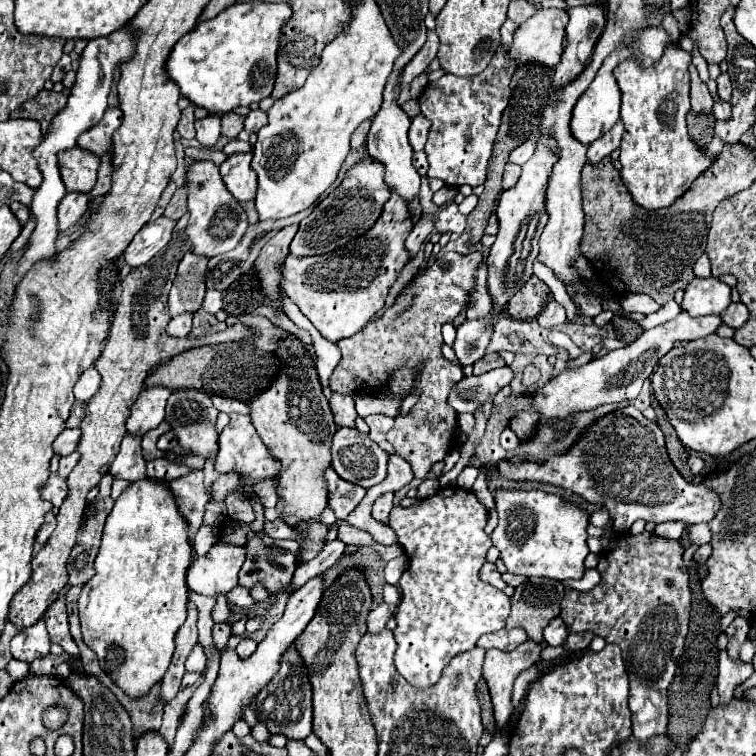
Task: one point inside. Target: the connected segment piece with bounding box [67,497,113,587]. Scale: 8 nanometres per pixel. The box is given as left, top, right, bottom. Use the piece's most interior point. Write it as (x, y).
(80, 565)

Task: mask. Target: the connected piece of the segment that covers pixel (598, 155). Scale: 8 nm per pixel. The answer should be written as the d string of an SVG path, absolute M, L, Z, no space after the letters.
M617 121L615 127L613 127L609 133L605 133L603 137L595 139L595 141L589 145L587 161L589 161L591 165L597 165L597 163L601 163L605 157L609 157L615 149L619 149L621 135L623 135L623 121Z

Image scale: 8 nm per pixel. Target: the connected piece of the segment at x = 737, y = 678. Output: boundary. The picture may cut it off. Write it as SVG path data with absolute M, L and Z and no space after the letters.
M727 653L718 655L718 676L716 688L719 689L719 707L727 705L733 699L733 689L755 673L751 663L731 661Z

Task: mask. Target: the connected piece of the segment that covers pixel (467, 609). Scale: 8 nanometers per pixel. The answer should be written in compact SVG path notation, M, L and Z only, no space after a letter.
M439 489L413 507L395 505L389 527L397 533L399 545L409 557L409 569L399 579L401 603L397 607L395 667L415 687L431 687L439 681L447 663L461 651L475 647L483 633L505 627L509 597L483 583L479 569L491 539L485 533L487 509L467 489Z

